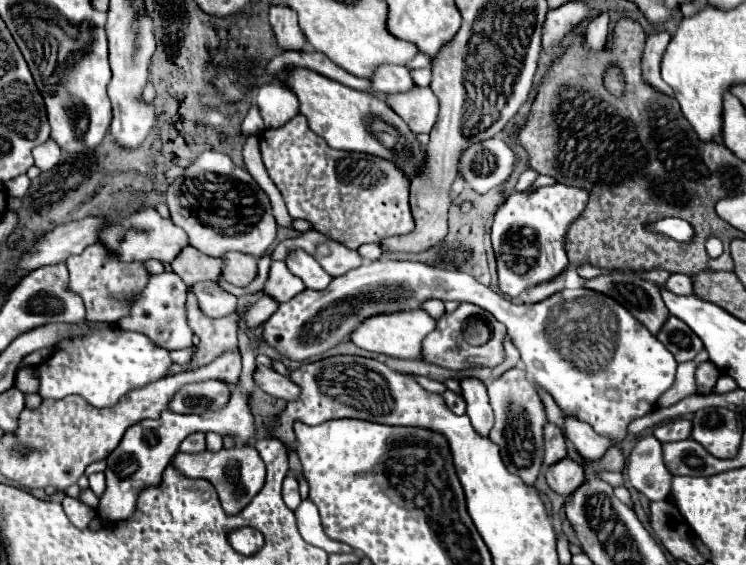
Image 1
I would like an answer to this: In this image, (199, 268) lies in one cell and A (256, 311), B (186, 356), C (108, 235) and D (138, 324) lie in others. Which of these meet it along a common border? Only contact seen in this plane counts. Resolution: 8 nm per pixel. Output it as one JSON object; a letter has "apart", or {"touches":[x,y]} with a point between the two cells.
{"A":"apart","B":"apart","C":{"touches":[180,253]},"D":{"touches":[181,278]}}

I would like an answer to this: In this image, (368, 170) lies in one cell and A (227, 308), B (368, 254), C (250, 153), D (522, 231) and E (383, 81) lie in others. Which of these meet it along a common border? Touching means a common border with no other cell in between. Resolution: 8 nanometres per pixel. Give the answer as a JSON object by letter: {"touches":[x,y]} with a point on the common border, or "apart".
{"A":"apart","B":{"touches":[367,242]},"C":{"touches":[265,167]},"D":"apart","E":"apart"}

